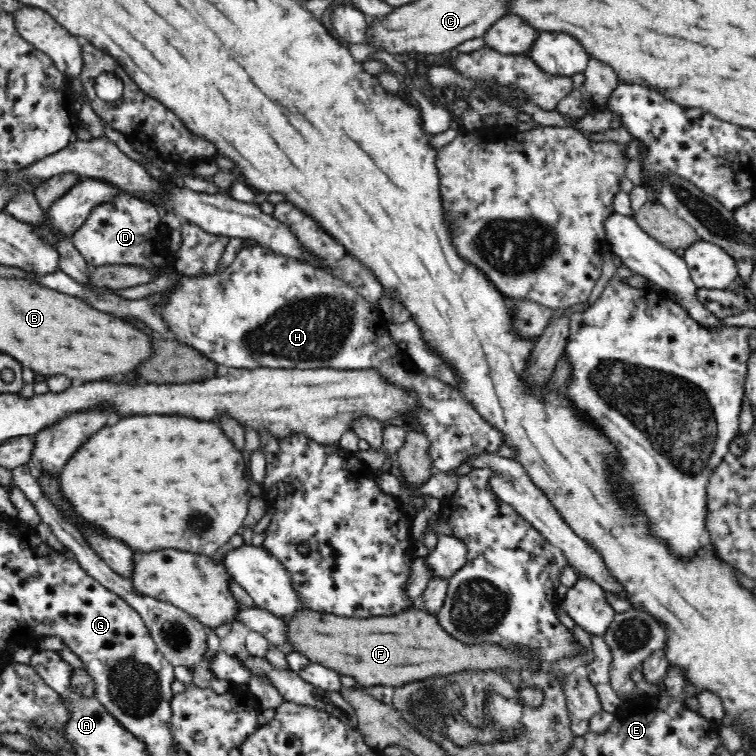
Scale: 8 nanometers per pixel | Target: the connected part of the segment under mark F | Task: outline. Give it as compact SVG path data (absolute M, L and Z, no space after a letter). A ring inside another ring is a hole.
M302 606L291 614L282 614L282 641L308 662L316 663L338 673L350 676L362 687L398 687L422 680L434 674L448 674L466 668L504 668L504 666L530 666L538 660L510 656L494 645L466 648L450 637L433 614L420 609L392 618L354 619L324 614Z

